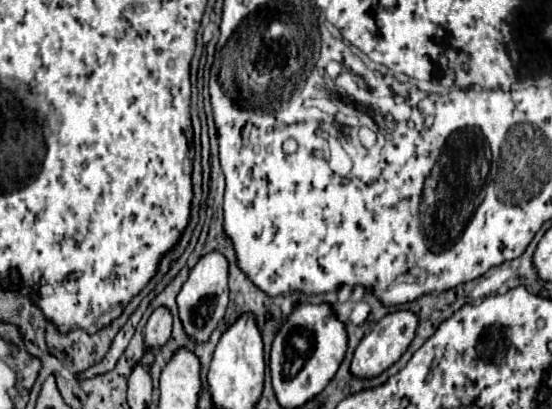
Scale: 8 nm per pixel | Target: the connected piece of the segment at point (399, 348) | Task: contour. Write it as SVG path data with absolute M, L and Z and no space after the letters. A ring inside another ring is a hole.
M397 311L397 313L385 315L379 323L373 325L373 331L369 335L365 335L361 339L361 343L357 345L351 367L349 367L351 375L361 377L361 379L369 379L369 377L381 375L385 369L389 369L407 351L411 339L415 337L417 325L419 325L419 319L411 311Z

